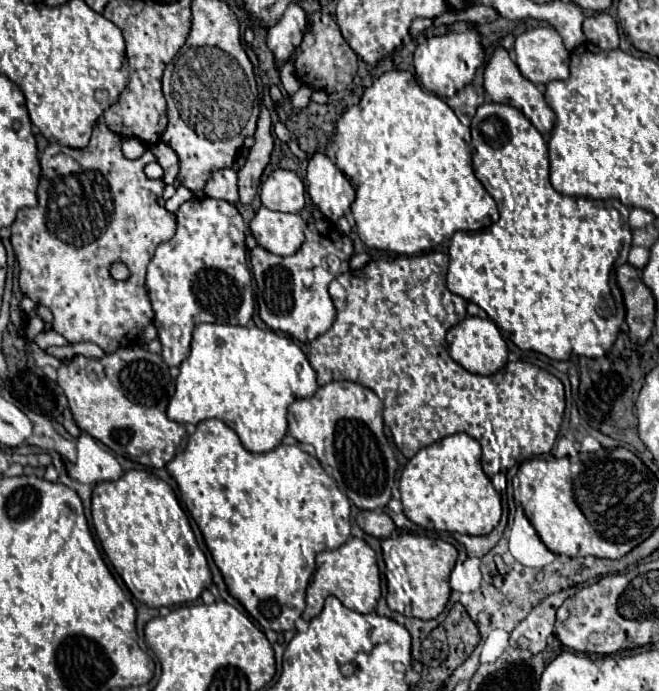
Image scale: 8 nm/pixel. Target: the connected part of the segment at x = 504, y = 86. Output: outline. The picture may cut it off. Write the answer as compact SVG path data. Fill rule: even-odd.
M501 47L493 53L493 57L491 57L491 61L489 61L487 69L485 69L485 91L491 97L491 101L505 103L505 105L511 105L511 107L519 109L533 123L533 127L539 133L545 135L545 133L553 131L553 125L555 125L555 113L553 113L553 109L547 105L543 93L531 81L527 81L519 73L517 65L509 59L509 53L505 49L501 49Z

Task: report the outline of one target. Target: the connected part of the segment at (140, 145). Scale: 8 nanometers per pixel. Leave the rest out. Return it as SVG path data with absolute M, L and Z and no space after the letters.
M127 137L127 139L123 139L123 153L125 153L129 159L137 159L137 157L141 157L145 151L147 151L147 145L145 145L143 141L139 141L137 137Z

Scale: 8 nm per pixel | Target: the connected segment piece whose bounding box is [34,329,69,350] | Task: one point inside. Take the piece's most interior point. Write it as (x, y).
(45, 339)

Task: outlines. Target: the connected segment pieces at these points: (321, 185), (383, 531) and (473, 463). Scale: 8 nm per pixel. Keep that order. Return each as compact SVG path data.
M315 153L311 157L307 167L307 181L309 197L327 221L337 223L339 217L349 215L355 201L355 189L327 155Z
M359 511L355 521L363 533L379 537L379 539L385 539L395 531L395 523L383 511Z
M467 433L449 435L411 457L401 473L399 491L407 519L425 529L487 535L501 519L501 497L481 469L481 445Z

